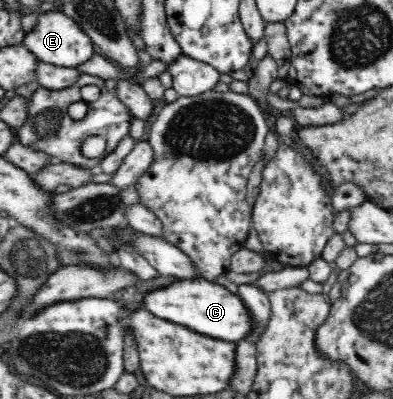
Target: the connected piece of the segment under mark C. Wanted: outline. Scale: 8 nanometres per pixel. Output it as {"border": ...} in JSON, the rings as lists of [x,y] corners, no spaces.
{"border":[[[203,277],[193,281],[175,280],[175,285],[151,293],[147,297],[147,309],[161,319],[187,325],[193,331],[218,340],[238,342],[256,333],[253,314],[243,299],[217,281],[210,282]]]}

